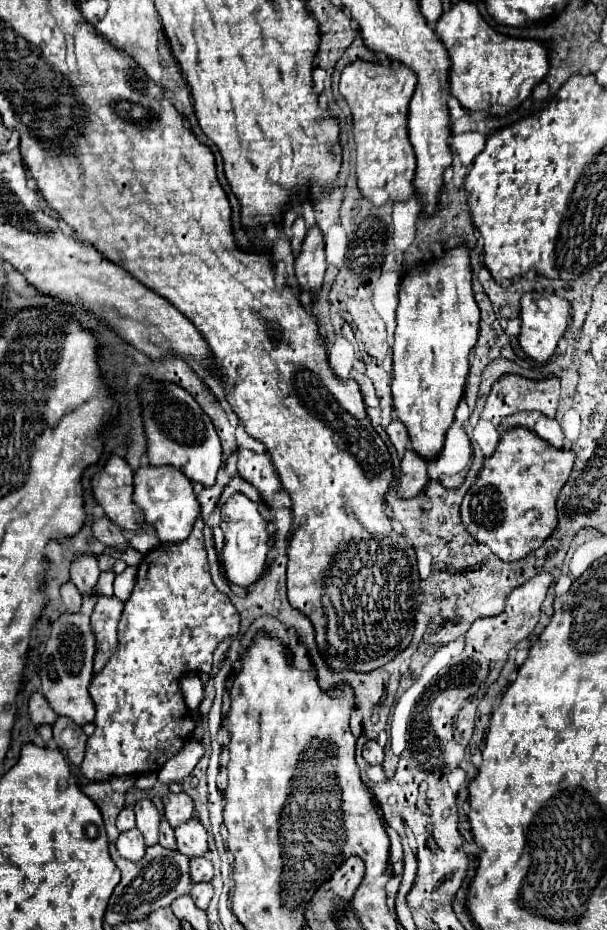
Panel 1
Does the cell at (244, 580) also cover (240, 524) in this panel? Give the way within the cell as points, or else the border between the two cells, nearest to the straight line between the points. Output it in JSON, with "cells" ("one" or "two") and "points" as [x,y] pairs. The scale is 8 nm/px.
{"cells":"one","points":[[234,559],[234,533]]}

